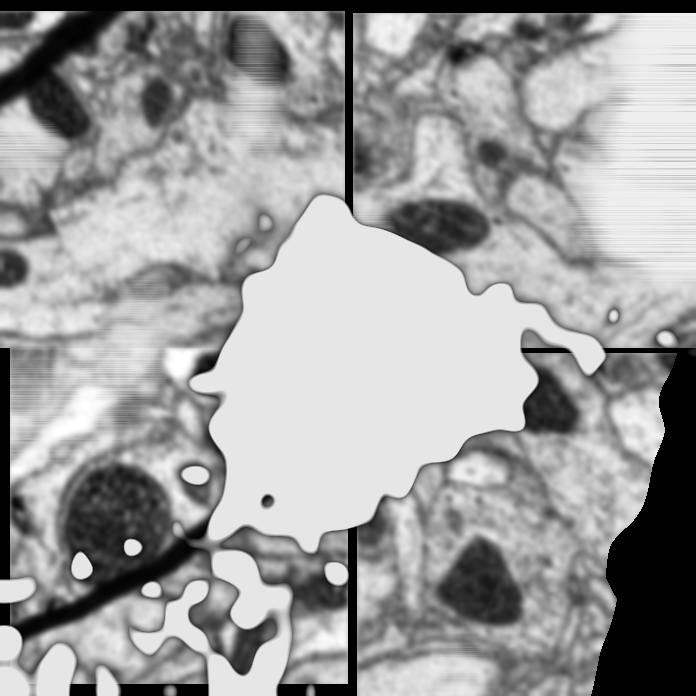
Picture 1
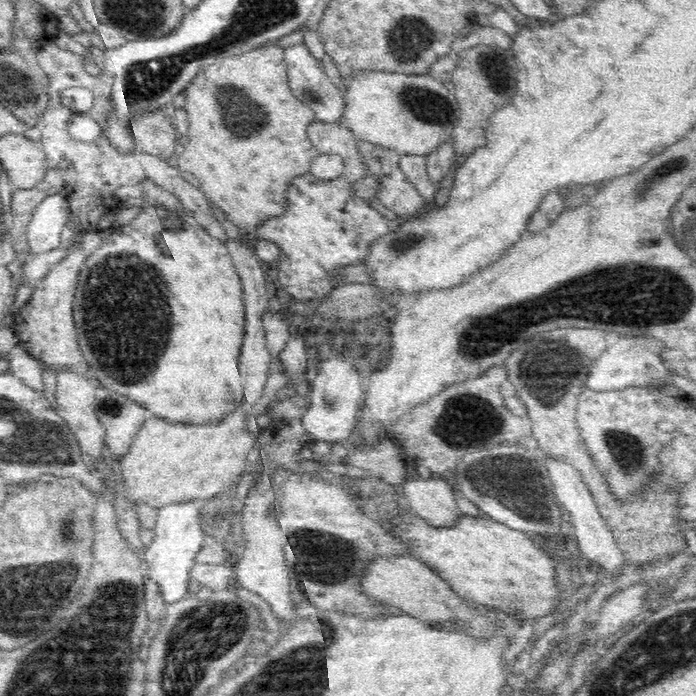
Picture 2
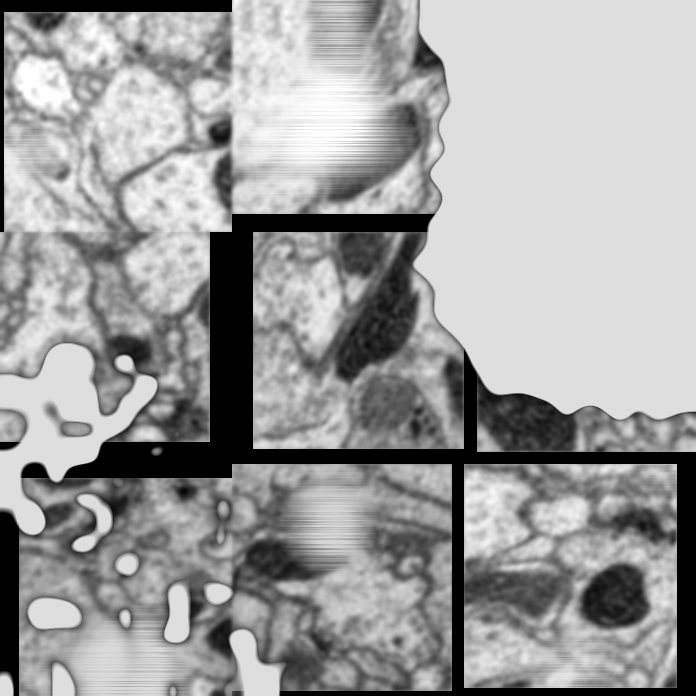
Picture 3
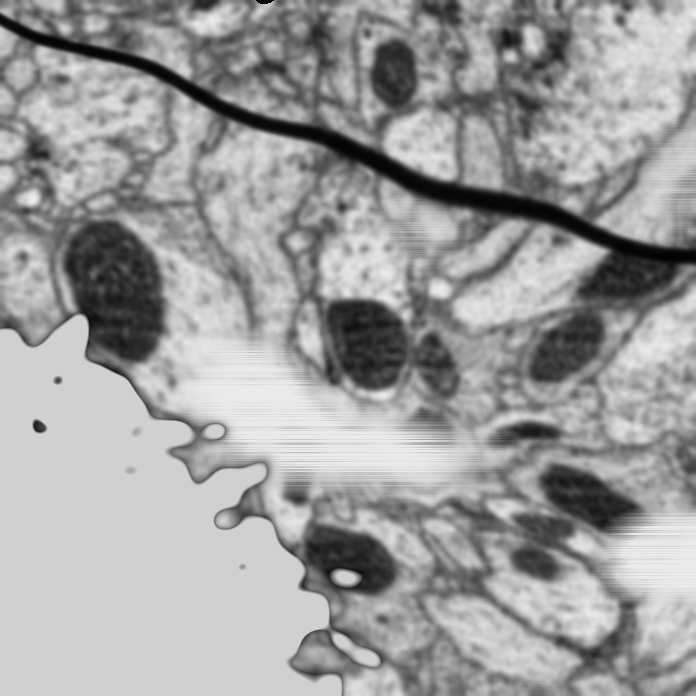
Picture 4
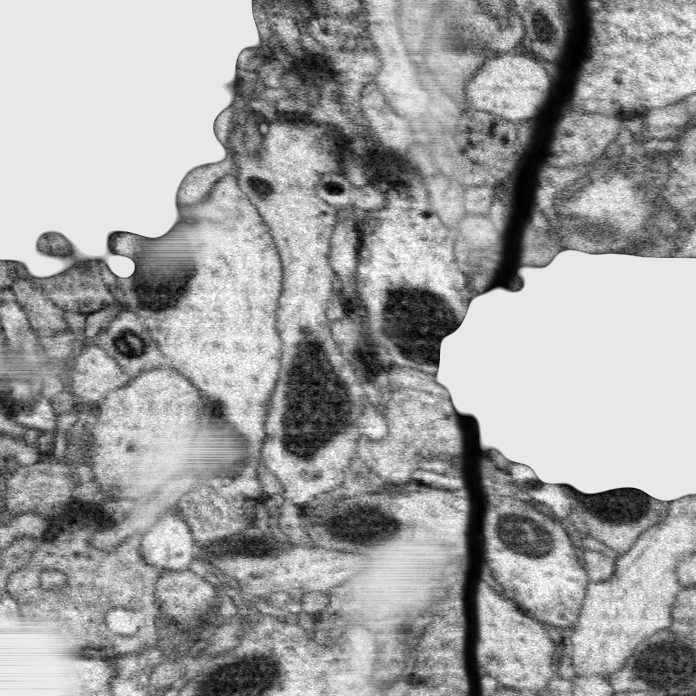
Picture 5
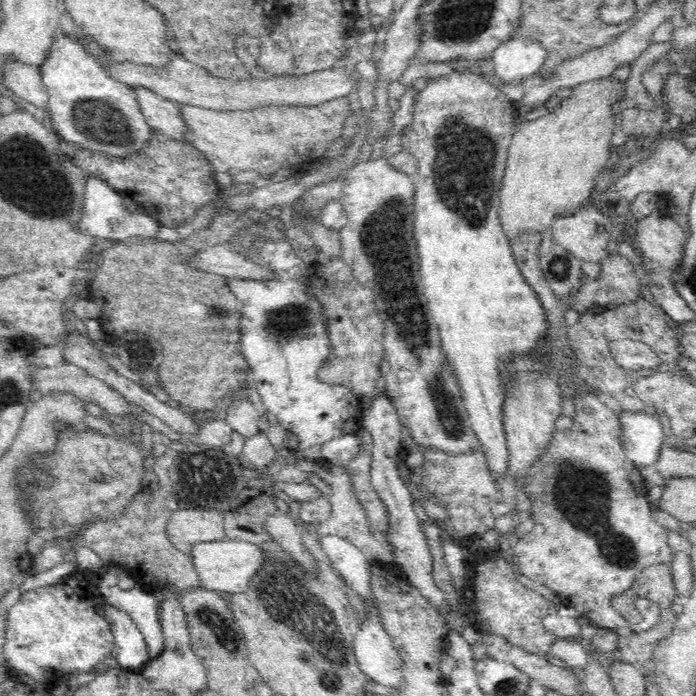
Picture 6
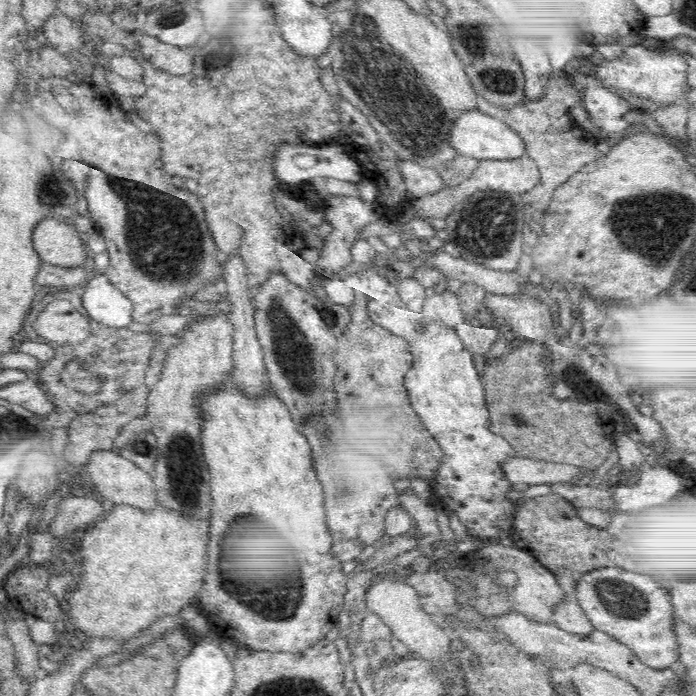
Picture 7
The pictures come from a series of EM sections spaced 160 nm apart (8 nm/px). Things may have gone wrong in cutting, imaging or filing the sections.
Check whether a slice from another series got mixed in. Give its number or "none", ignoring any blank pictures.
none

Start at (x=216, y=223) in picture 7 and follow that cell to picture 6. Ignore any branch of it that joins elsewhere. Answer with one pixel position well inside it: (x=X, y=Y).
(x=482, y=304)

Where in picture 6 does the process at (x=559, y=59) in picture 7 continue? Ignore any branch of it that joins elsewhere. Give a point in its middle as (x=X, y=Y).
(x=142, y=606)

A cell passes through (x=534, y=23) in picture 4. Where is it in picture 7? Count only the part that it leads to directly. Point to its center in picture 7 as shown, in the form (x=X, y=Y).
(x=606, y=108)

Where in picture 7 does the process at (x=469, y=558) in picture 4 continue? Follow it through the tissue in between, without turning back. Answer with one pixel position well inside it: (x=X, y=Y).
(x=568, y=615)

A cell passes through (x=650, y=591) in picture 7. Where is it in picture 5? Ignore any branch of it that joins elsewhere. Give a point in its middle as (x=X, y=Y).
(x=532, y=559)

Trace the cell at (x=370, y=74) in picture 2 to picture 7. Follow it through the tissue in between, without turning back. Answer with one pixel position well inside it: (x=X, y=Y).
(x=476, y=135)

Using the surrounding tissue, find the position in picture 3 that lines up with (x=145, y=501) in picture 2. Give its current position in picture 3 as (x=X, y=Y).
(x=122, y=87)

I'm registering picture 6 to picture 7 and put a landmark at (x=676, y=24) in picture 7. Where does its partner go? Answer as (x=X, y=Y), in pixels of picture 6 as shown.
(x=29, y=692)

